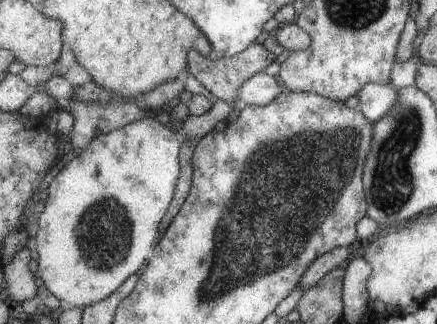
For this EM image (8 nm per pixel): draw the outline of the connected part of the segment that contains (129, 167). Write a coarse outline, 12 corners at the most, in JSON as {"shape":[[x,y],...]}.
{"shape":[[158,118],[52,178],[35,275],[63,305],[146,264],[179,176]]}

